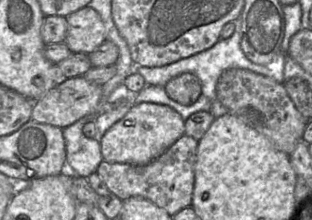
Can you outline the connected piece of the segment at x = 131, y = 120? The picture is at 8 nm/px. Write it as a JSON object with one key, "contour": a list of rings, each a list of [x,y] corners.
{"contour":[[[143,102],[110,127],[100,141],[103,159],[107,162],[146,165],[161,156],[185,134],[185,120],[167,105]]]}

